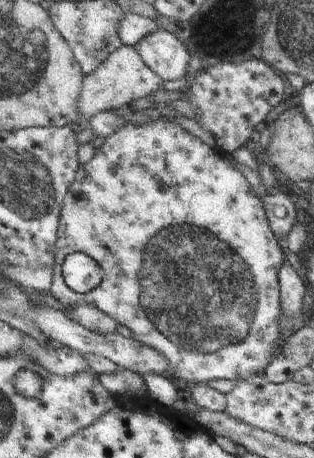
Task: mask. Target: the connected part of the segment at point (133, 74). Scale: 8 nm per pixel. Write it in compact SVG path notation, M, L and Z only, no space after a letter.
M121 46L115 53L112 53L93 73L84 79L84 86L80 95L78 114L79 120L91 120L98 113L109 110L117 110L121 106L131 106L137 100L151 96L164 88L163 81L151 68L148 68L133 47Z

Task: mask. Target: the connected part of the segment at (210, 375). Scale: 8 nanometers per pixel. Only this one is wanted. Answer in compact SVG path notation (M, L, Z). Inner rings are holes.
M157 120L145 122L145 124L133 124L124 122L124 126L112 136L105 138L102 146L97 150L95 156L85 165L80 166L77 172L77 181L64 201L62 222L60 225L60 240L56 245L56 260L54 263L54 278L50 292L52 296L63 305L63 310L70 314L73 305L92 305L105 315L112 317L119 325L124 325L133 332L133 339L140 341L144 346L157 350L169 362L172 378L193 382L197 385L211 382L211 380L235 380L254 377L271 365L271 362L281 355L285 346L286 334L282 327L284 308L280 298L280 271L285 267L286 258L292 260L290 252L281 244L276 236L268 218L268 210L265 202L257 194L244 172L237 170L225 154L216 145L211 148L179 124L171 120ZM74 253L84 253L91 256L103 270L101 285L92 292L82 294L74 292L64 280L63 266L66 259Z

